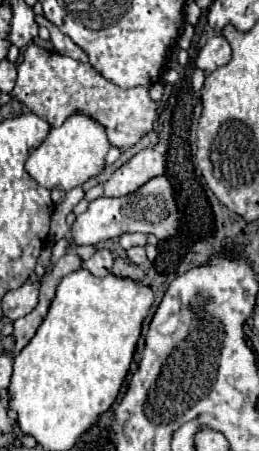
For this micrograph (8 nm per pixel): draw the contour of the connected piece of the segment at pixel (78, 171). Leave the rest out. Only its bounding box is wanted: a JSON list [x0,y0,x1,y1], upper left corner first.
[26,114,110,190]

